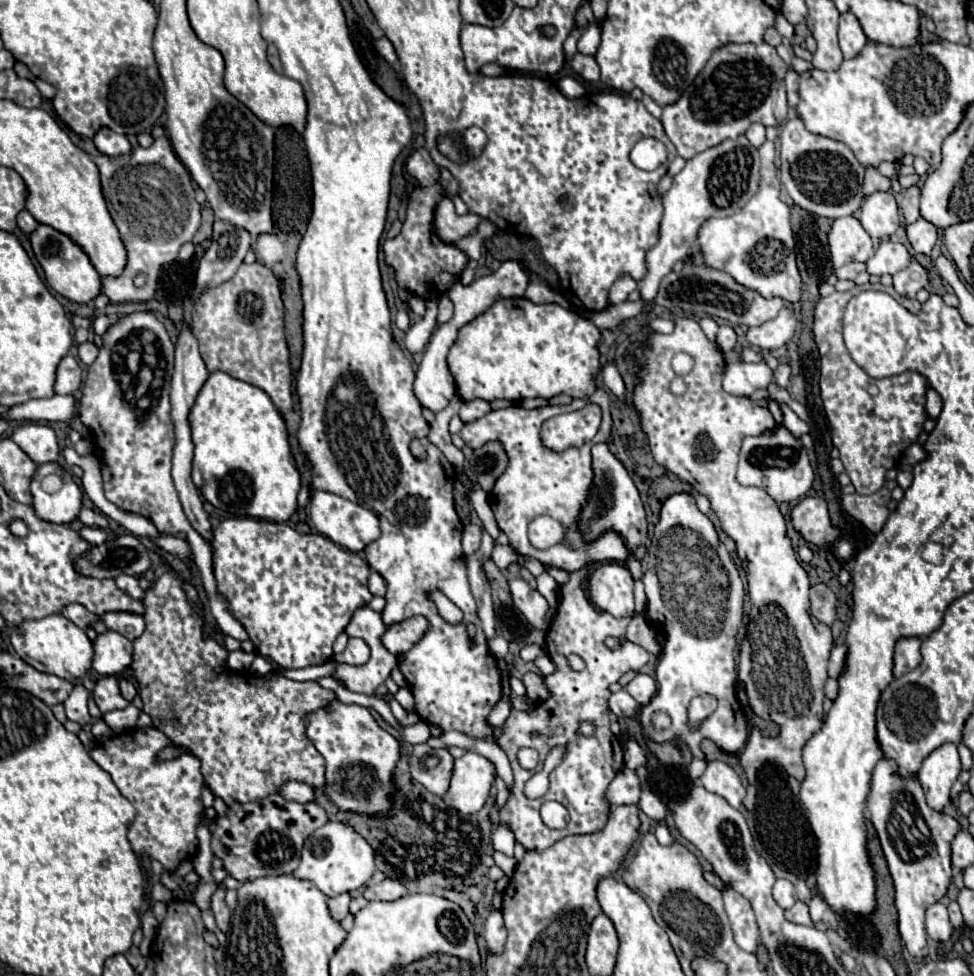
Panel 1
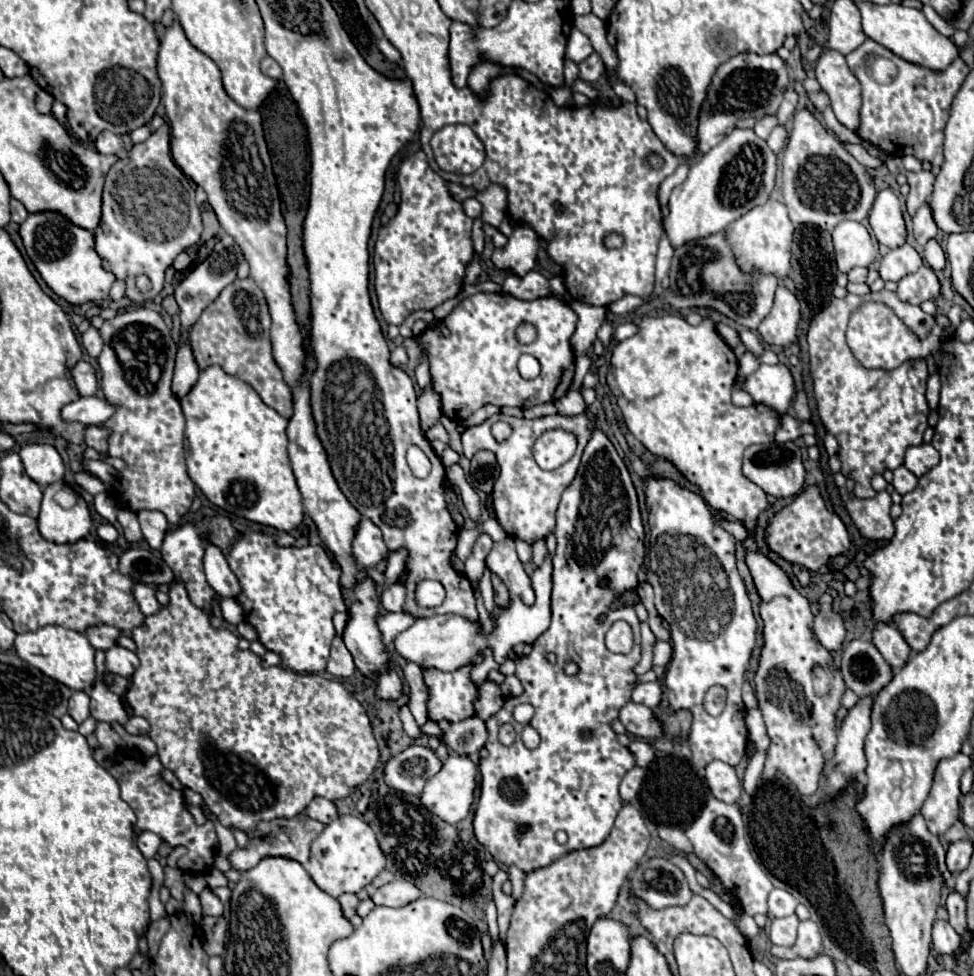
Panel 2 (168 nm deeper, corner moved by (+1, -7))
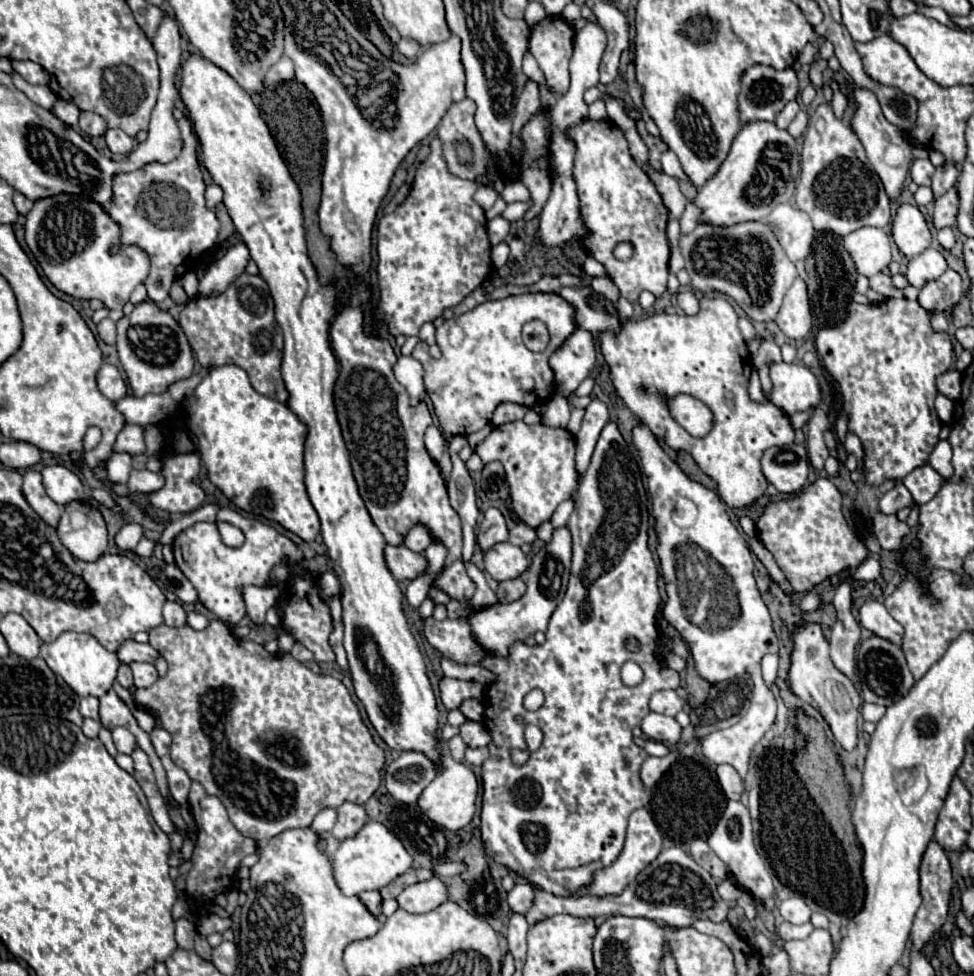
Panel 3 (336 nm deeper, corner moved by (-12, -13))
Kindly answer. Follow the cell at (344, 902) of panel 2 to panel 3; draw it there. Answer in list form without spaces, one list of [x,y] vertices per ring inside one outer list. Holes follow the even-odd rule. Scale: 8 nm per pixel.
[[[363,892],[363,894],[359,894],[359,900],[367,906],[367,910],[377,920],[381,920],[381,896],[379,896],[379,892]]]

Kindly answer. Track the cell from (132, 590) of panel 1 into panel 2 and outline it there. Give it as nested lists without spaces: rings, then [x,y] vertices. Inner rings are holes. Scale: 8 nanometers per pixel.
[[[136,584],[136,588],[134,588],[134,598],[138,600],[140,610],[142,610],[146,616],[152,616],[154,612],[160,610],[160,604],[158,604],[158,600],[156,600],[156,594],[154,594],[154,588],[152,588],[152,586]]]

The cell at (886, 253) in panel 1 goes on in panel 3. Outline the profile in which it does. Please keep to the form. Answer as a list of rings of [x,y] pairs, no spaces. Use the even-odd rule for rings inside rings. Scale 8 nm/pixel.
[[[927,248],[923,254],[909,260],[907,270],[905,270],[905,278],[909,280],[911,286],[921,288],[923,284],[939,278],[945,270],[947,270],[947,262],[945,262],[943,254],[939,250]]]

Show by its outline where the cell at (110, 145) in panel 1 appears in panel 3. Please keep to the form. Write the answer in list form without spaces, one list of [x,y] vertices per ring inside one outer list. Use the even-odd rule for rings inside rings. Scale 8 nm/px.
[[[107,130],[105,142],[113,154],[129,154],[133,150],[133,138],[129,138],[123,130]]]

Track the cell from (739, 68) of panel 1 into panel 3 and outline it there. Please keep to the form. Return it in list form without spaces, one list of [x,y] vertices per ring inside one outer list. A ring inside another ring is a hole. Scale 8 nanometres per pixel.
[[[763,64],[751,66],[741,78],[741,92],[739,92],[741,124],[749,124],[749,122],[757,122],[757,120],[773,122],[777,112],[789,100],[795,100],[797,94],[799,94],[799,82],[797,82],[797,74],[793,68],[775,70],[773,66],[763,66]]]

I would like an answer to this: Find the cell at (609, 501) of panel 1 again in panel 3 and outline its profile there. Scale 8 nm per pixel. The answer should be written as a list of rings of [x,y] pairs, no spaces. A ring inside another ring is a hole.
[[[607,422],[599,436],[591,464],[575,494],[575,508],[567,526],[573,536],[571,578],[563,602],[551,616],[543,646],[515,642],[509,656],[499,658],[483,652],[483,648],[471,638],[471,626],[465,618],[447,618],[441,622],[433,618],[425,620],[425,638],[443,656],[457,664],[479,664],[497,674],[497,680],[489,684],[485,700],[485,726],[493,738],[489,744],[491,756],[483,762],[481,770],[481,832],[485,852],[517,876],[559,896],[569,896],[571,890],[583,888],[591,882],[595,870],[609,866],[619,856],[631,812],[649,804],[649,792],[645,792],[639,782],[639,768],[645,762],[647,752],[635,746],[633,728],[649,714],[649,698],[653,692],[679,686],[679,674],[663,666],[657,658],[659,632],[655,612],[659,610],[661,596],[657,590],[657,564],[647,546],[647,494],[639,466],[615,422]],[[629,636],[635,636],[641,642],[639,652],[625,650],[623,642]],[[627,660],[637,662],[645,672],[643,682],[635,688],[625,686],[619,676],[621,666]],[[533,688],[543,690],[545,704],[539,710],[529,712],[523,706],[523,698]],[[527,724],[541,728],[543,742],[539,750],[529,754],[529,762],[517,768],[511,764],[509,752],[513,748],[527,750],[523,736]]]

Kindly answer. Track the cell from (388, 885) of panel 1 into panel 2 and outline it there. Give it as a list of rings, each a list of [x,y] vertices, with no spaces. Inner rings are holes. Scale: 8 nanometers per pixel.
[[[394,880],[394,882],[388,882],[386,886],[378,888],[372,894],[372,900],[376,906],[400,908],[400,906],[406,906],[406,904],[418,900],[420,896],[422,896],[422,892],[418,888],[414,888],[414,884],[410,884],[406,880]]]

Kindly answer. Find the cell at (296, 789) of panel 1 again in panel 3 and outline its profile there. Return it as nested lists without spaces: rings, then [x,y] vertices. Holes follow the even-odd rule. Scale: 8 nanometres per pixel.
[[[345,802],[343,806],[337,808],[337,822],[331,830],[331,836],[335,836],[337,840],[349,838],[351,834],[357,834],[361,830],[361,826],[365,824],[365,810],[359,804],[353,802]]]

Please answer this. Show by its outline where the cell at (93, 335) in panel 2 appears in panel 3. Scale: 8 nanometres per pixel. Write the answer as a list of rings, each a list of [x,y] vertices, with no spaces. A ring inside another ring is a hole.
[[[109,318],[101,320],[101,322],[97,324],[97,334],[99,334],[99,338],[101,338],[105,344],[113,346],[113,344],[115,344],[115,322],[111,322]]]

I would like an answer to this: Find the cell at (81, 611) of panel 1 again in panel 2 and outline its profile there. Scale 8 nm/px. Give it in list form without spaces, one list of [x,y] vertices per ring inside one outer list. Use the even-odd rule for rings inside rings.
[[[92,626],[86,630],[86,638],[90,640],[90,644],[102,652],[106,652],[106,648],[116,646],[116,640],[120,638],[120,634],[122,632],[114,626]]]

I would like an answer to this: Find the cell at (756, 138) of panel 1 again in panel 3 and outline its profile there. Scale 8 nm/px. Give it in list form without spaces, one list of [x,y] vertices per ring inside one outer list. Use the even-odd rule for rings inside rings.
[[[789,102],[779,114],[777,114],[777,120],[775,120],[775,126],[779,128],[779,130],[787,130],[787,126],[789,126],[789,122],[795,118],[795,114],[799,112],[799,104],[797,102]]]

